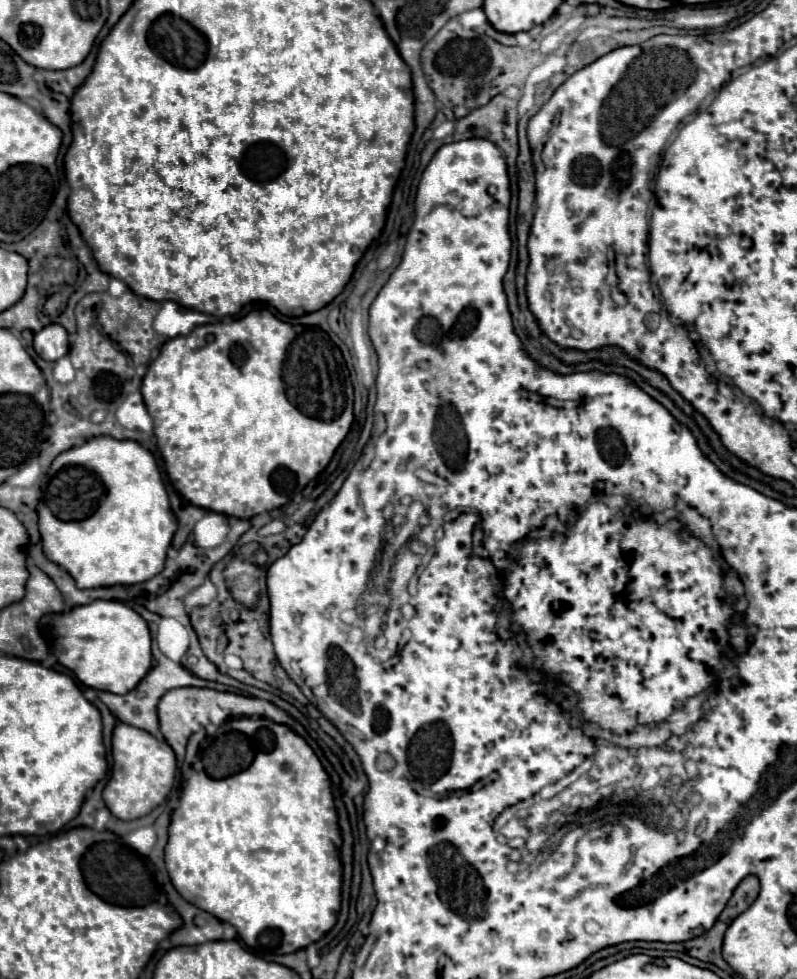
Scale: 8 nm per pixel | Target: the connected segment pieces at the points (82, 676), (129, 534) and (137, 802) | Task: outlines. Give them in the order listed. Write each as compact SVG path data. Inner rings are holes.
M95 600L87 606L77 606L69 612L57 614L53 616L53 620L49 616L45 616L41 620L41 628L47 634L47 630L51 628L51 642L55 646L67 646L69 650L55 650L57 660L69 668L85 686L91 686L95 690L107 690L107 692L115 692L115 694L125 694L129 690L133 690L141 678L149 672L151 668L151 634L147 628L147 622L131 608L127 608L121 602L113 602L113 600Z
M111 436L91 438L83 446L71 448L53 460L41 482L41 490L43 496L37 512L43 552L73 576L77 588L139 584L165 568L165 556L177 530L177 520L171 512L155 458L139 442L115 440Z
M117 724L113 730L113 774L103 790L103 800L113 816L119 820L135 820L157 808L173 788L175 782L175 752L165 740L157 740L141 728Z

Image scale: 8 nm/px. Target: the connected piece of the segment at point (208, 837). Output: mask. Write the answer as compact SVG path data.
M229 718L223 726L219 726L217 734L211 738L211 744L203 756L203 768L205 772L195 772L187 780L181 792L179 808L171 816L169 844L165 848L165 864L173 886L187 902L213 914L221 922L229 922L251 950L265 948L271 950L273 954L291 954L317 942L325 932L329 932L335 926L341 906L341 858L339 858L341 832L333 806L331 782L321 762L317 760L315 752L289 726L275 724L265 718L233 718L233 720Z

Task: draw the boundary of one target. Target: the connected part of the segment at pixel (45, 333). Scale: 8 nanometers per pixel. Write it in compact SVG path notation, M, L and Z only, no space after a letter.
M49 324L45 326L41 332L35 334L35 342L33 342L35 352L49 362L55 362L59 358L63 358L69 352L69 336L67 330L59 324Z

